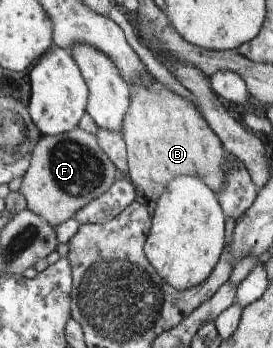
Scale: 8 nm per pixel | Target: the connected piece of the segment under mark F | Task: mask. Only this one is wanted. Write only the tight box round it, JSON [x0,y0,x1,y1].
[20,127,115,229]

